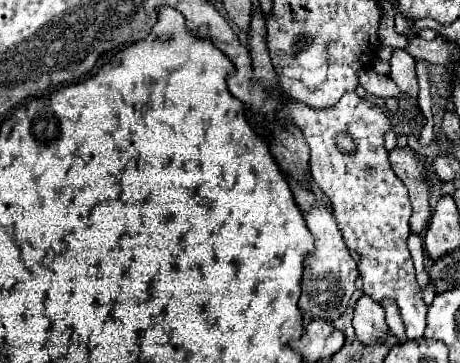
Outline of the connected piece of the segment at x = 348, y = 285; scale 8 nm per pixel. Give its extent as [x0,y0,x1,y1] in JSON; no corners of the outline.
[298,203,358,321]

